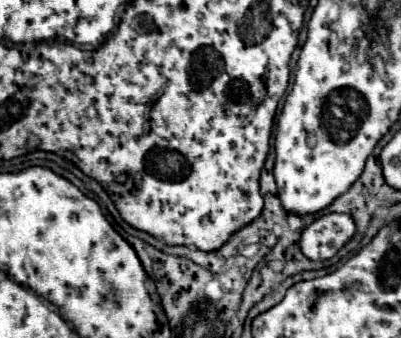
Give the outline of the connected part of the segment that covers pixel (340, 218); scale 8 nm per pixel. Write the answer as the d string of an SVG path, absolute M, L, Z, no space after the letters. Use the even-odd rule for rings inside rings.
M328 213L318 217L302 231L300 249L312 261L334 257L356 233L356 223L346 213Z

